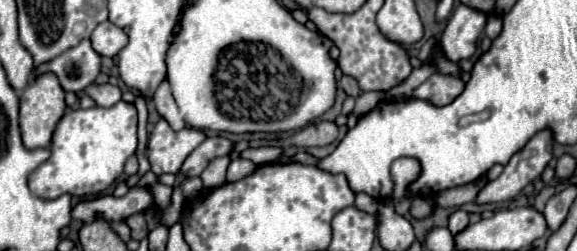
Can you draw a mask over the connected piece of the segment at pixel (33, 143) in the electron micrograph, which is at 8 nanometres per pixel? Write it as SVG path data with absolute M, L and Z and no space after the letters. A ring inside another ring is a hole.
M55 73L35 75L19 97L19 129L21 129L23 145L27 149L49 147L49 137L53 137L53 129L61 113L65 113L65 99L63 99L63 87L59 85L57 75Z

